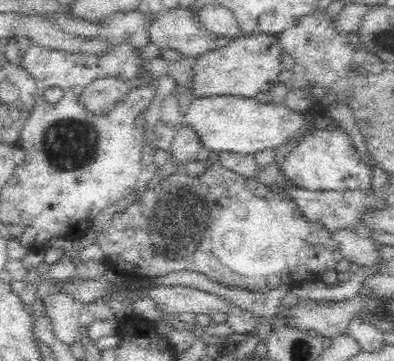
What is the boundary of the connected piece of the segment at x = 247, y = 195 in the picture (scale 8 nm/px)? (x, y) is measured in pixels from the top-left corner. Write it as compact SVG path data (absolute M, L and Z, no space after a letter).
M218 158L214 162L207 164L204 172L198 177L191 177L188 174L174 173L173 175L163 178L154 188L147 187L148 190L140 194L140 200L136 200L134 204L130 204L127 210L116 212L110 218L110 224L106 228L102 228L96 234L96 243L103 251L103 263L108 271L114 271L116 274L139 274L148 278L163 277L171 272L176 271L194 271L204 274L208 280L221 284L228 288L240 288L252 291L266 293L279 285L289 285L292 281L304 281L313 277L315 273L324 274L328 270L334 270L343 260L340 250L335 246L332 234L328 233L318 223L308 223L304 221L302 214L299 213L298 207L294 202L290 201L285 195L270 190L266 185L256 181L237 175L233 170L228 170L222 166Z

